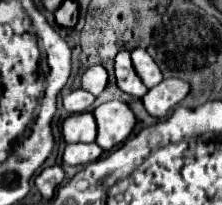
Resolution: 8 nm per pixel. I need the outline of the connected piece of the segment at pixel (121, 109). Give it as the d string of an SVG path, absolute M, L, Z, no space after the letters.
M119 100L97 106L93 116L99 126L97 144L107 152L121 146L137 124L133 110L125 102L119 102Z

